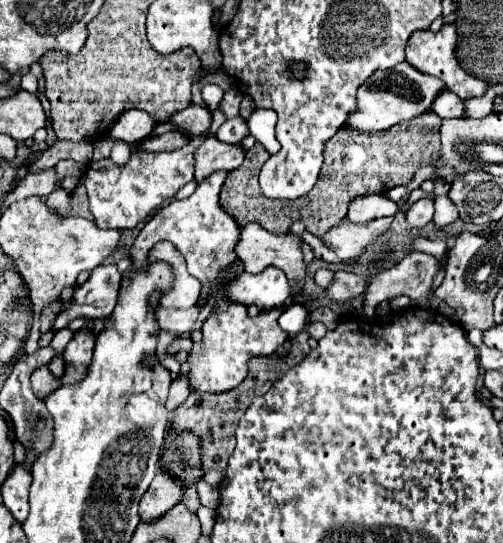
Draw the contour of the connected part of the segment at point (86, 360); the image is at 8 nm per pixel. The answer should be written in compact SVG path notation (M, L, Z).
M89 319L89 325L77 331L75 339L63 351L63 361L65 361L65 375L61 379L63 385L77 383L87 375L93 349L95 349L95 337L91 335L91 327L93 327L93 321Z

